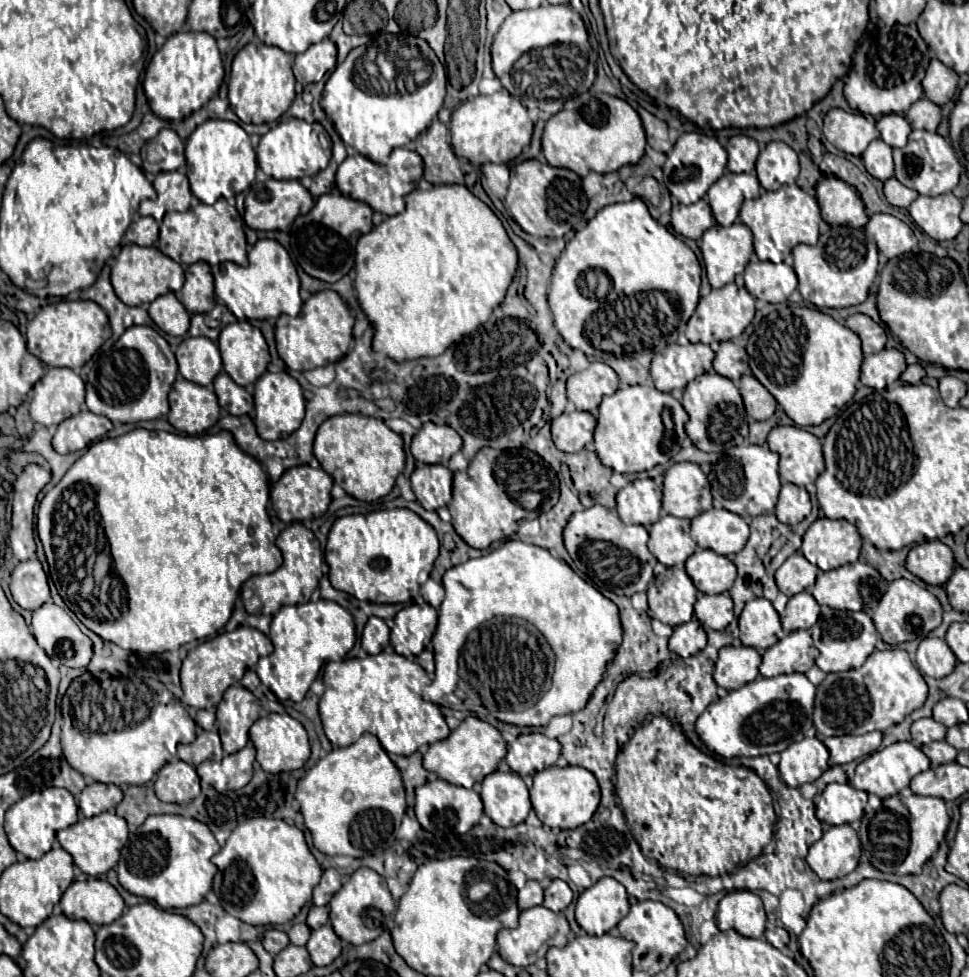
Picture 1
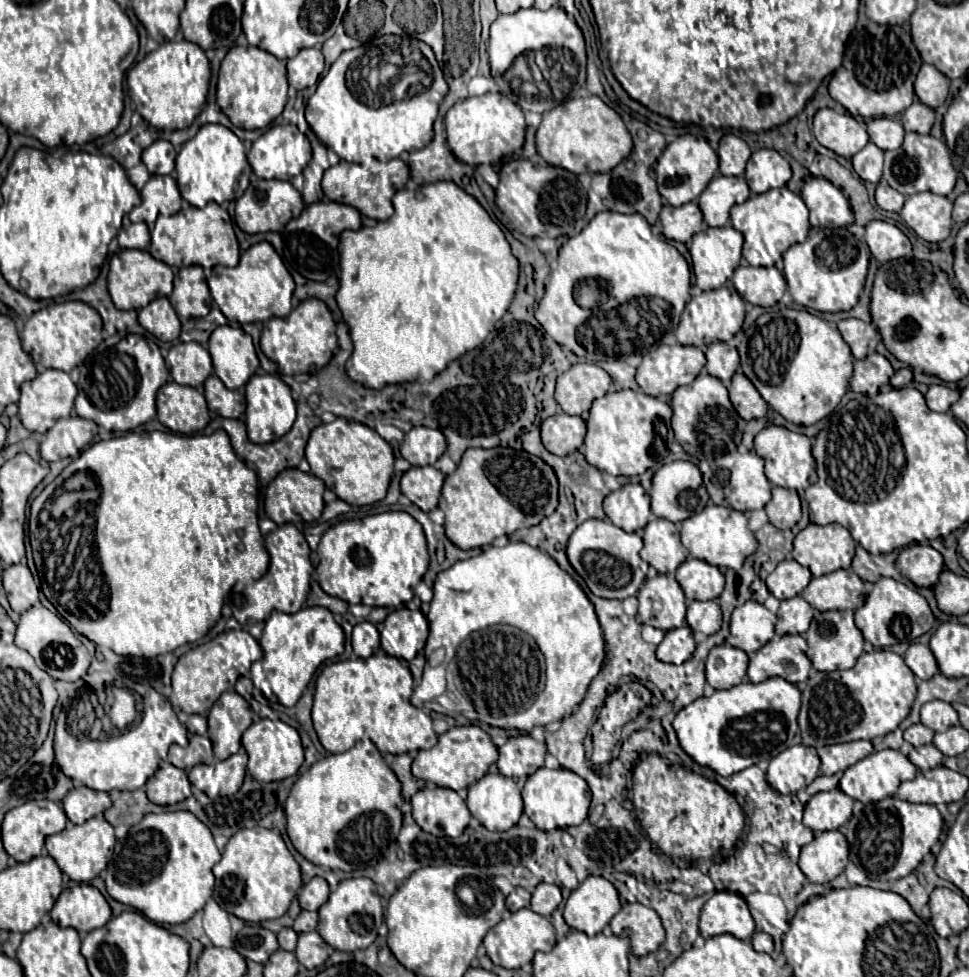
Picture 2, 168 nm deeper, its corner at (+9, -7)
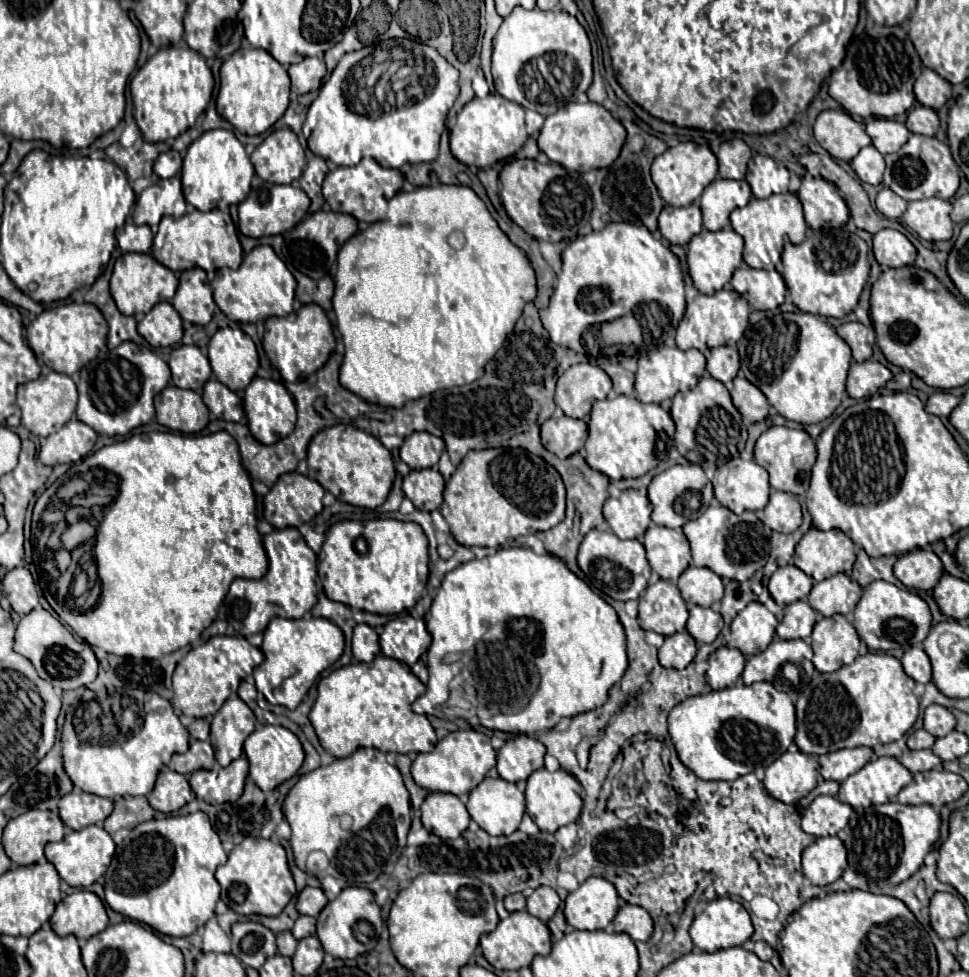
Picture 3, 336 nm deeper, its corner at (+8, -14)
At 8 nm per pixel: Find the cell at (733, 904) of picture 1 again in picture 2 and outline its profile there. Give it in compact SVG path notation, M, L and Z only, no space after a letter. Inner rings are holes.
M716 891L704 903L698 927L704 939L722 933L730 933L738 939L750 939L754 935L754 919L744 897L726 891Z

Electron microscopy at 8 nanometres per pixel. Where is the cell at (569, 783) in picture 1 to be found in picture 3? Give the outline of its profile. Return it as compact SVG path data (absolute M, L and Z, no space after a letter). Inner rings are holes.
M545 768L535 770L527 780L525 804L526 813L539 826L539 830L555 832L557 828L567 826L579 818L581 806L583 806L581 784L575 780L575 776L571 776L565 770L557 770L557 772L547 772Z

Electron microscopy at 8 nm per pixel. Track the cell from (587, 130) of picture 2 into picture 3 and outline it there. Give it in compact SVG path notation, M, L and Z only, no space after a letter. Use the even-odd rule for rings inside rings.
M573 102L559 108L555 114L545 118L545 124L539 134L539 150L547 154L547 158L555 164L563 164L567 170L575 170L579 174L589 172L593 168L607 168L615 162L625 142L625 128L617 122L609 110L595 102Z

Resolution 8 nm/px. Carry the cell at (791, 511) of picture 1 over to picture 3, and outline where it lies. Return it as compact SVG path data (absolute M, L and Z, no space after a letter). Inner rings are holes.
M771 492L771 500L765 506L765 526L775 532L791 534L801 526L801 506L799 500L787 492Z

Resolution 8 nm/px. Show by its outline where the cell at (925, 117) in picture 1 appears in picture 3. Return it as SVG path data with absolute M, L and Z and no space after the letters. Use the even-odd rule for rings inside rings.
M917 104L913 110L907 114L907 130L913 134L923 134L923 136L935 136L939 128L939 118L935 110Z

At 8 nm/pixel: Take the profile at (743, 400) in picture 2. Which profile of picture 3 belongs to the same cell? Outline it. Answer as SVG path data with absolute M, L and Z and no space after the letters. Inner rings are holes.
M737 376L733 380L731 398L733 398L735 408L741 412L741 416L745 418L747 424L765 420L767 414L769 414L769 402L767 402L767 398L745 376Z

